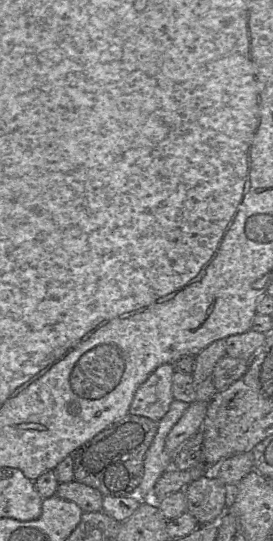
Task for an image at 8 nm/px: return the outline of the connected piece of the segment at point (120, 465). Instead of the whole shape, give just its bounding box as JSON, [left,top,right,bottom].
[70,413,158,496]

